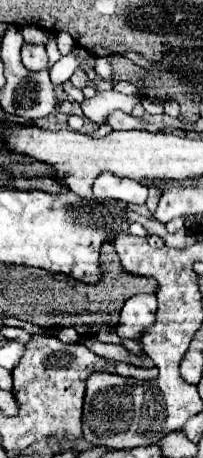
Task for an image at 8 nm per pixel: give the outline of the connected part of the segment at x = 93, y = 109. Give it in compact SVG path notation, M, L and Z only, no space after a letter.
M98 91L92 99L82 101L84 117L88 117L92 123L102 125L106 117L110 117L112 111L124 111L130 113L140 103L138 95L122 95L118 91Z

